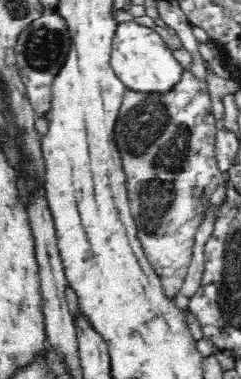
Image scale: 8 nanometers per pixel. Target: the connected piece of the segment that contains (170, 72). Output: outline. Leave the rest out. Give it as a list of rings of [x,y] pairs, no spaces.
[[[134,19],[128,20],[117,24],[112,38],[111,65],[127,88],[164,91],[172,88],[185,71],[174,59],[172,51],[154,29],[138,24]]]

